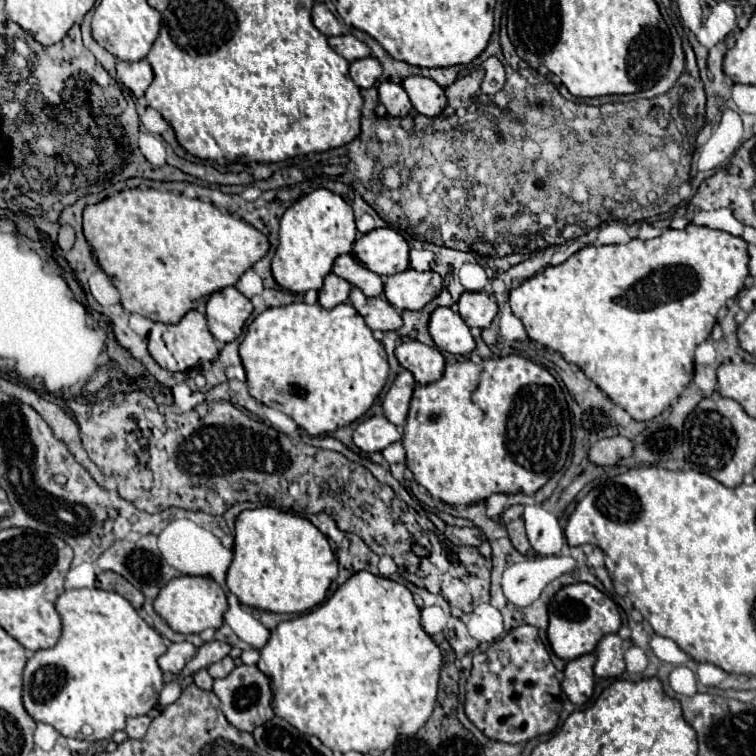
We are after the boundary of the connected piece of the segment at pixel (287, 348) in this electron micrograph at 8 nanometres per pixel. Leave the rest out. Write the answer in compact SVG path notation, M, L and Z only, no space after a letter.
M305 302L269 308L249 324L245 340L239 346L239 356L247 374L249 394L261 404L277 408L293 418L311 436L333 432L361 418L371 408L389 376L387 354L381 342L373 338L363 316L359 316L351 304L339 304L331 310Z

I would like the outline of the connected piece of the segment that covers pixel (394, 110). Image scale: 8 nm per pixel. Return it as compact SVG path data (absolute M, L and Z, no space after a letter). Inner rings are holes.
M395 82L379 84L379 102L385 106L387 116L393 116L393 118L403 118L413 108L403 86L395 84Z

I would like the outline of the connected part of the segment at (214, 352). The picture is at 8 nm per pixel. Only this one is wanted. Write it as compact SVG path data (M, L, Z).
M189 310L179 324L153 324L149 332L149 354L161 368L185 372L187 368L195 368L199 362L213 362L219 356L219 346L207 328L205 316L197 310Z

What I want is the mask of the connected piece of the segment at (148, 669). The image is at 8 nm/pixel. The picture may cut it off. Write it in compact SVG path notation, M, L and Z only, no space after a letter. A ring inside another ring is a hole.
M99 588L65 590L55 608L63 622L63 634L53 648L37 650L23 670L23 706L35 722L53 726L59 734L79 740L105 740L125 728L125 718L149 714L163 688L163 672L157 658L165 652L161 636L145 624L137 610L117 592Z

